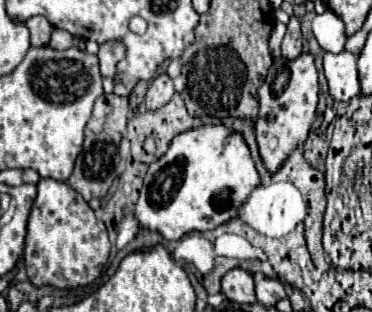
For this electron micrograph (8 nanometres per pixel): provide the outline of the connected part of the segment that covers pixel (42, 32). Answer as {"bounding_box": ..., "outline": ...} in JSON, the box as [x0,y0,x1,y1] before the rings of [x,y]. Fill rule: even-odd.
{"bounding_box":[18,19,52,47],"outline":[[[26,19],[26,21],[18,21],[18,23],[24,23],[30,33],[32,33],[32,45],[40,47],[40,45],[46,45],[48,39],[50,39],[50,33],[52,33],[52,25],[46,21],[46,19]]]}

